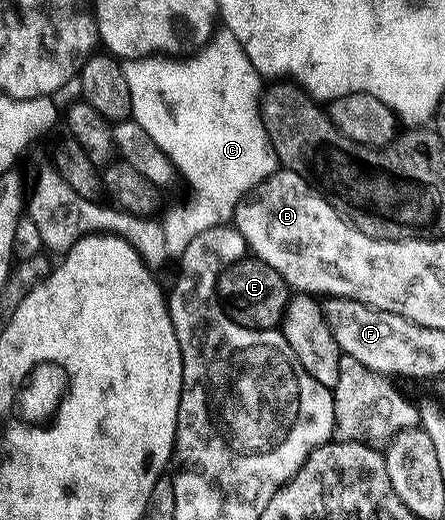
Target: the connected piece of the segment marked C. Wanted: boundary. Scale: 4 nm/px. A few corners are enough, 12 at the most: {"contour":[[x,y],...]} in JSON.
{"contour":[[229,30],[124,63],[132,121],[197,193],[170,259],[279,166]]}

